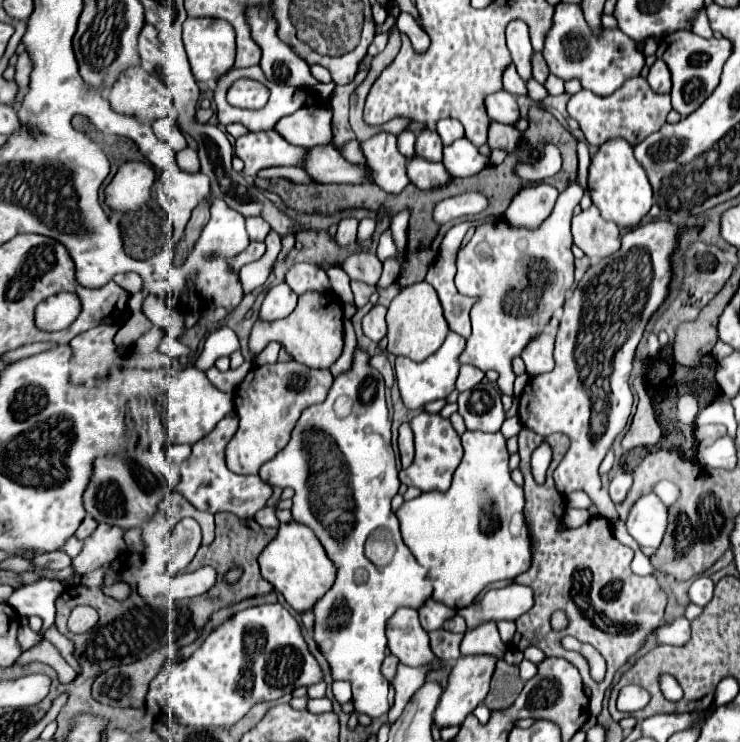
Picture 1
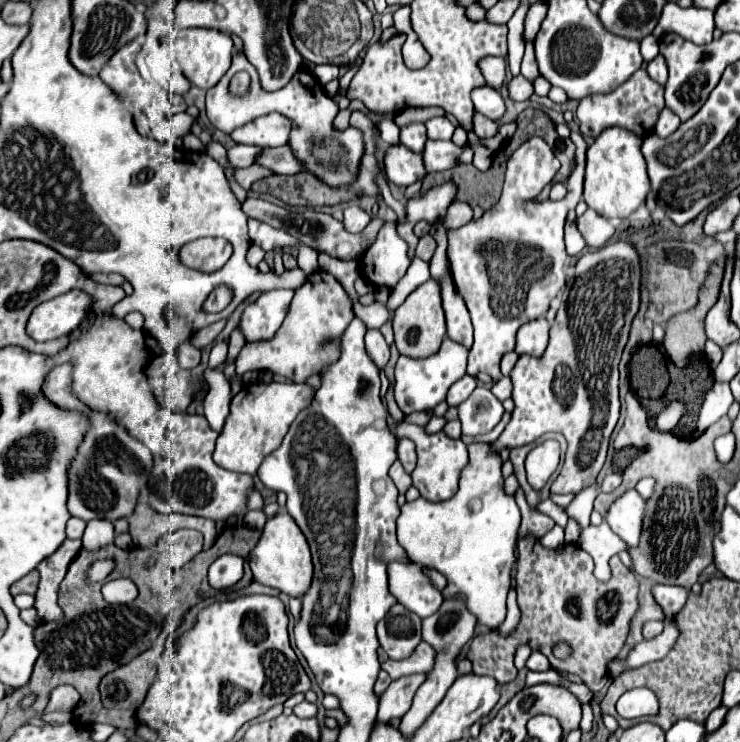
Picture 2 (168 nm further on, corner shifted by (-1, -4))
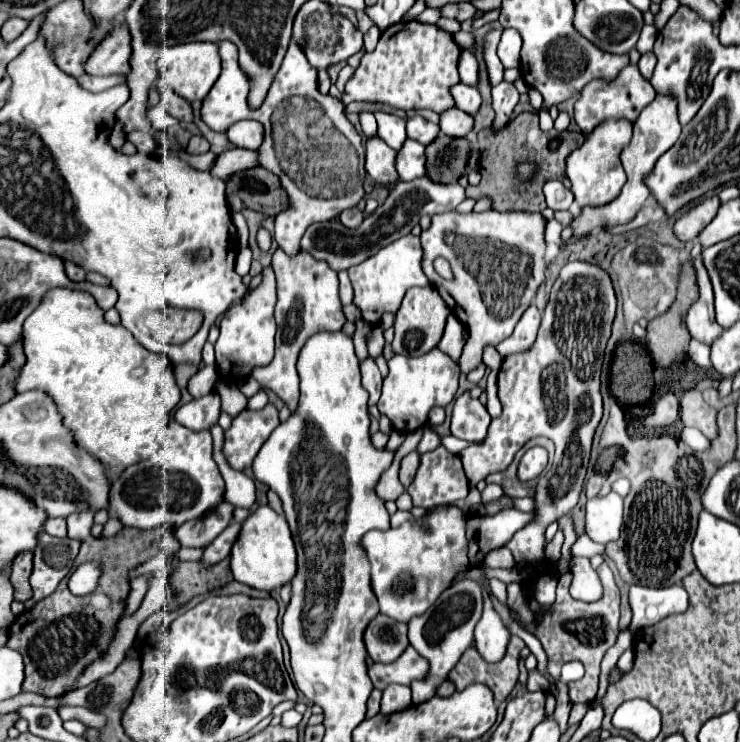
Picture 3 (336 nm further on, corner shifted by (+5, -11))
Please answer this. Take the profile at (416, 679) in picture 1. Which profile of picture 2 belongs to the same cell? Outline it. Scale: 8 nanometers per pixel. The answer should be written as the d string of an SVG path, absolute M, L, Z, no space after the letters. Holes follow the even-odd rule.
M420 642L418 648L414 650L414 656L410 656L410 660L386 660L382 664L382 668L390 674L392 680L398 680L400 676L408 676L408 674L416 674L416 672L430 672L436 664L436 650L428 644L428 642Z

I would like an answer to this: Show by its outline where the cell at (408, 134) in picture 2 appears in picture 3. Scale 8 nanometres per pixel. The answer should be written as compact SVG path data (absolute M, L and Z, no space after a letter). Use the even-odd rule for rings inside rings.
M376 111L374 113L376 123L378 123L378 137L382 141L386 141L392 149L400 149L400 143L404 143L404 119L390 115L390 113L382 113Z

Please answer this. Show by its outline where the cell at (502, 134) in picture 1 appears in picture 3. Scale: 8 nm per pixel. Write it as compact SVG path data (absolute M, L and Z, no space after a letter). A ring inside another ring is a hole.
M458 107L446 109L440 113L440 125L442 125L442 133L444 135L452 135L452 137L464 137L472 131L472 117L464 111L460 111Z

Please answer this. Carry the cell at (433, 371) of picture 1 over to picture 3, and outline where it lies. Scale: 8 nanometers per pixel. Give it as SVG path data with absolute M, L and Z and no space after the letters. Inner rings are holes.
M432 349L420 357L394 355L388 361L388 375L384 377L382 395L376 403L378 411L392 421L392 429L400 433L412 433L426 425L428 411L432 407L446 407L458 389L460 367L440 349Z

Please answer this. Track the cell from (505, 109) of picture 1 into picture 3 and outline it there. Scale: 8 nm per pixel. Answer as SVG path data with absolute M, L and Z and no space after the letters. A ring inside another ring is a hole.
M456 83L454 87L450 87L450 93L454 97L454 103L458 109L466 111L468 115L474 115L480 109L480 93L476 91L476 87L464 85L464 83Z

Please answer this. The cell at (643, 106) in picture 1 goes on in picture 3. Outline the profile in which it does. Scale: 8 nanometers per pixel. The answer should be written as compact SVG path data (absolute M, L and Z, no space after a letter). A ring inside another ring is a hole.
M628 63L612 81L604 81L604 79L594 79L590 81L582 91L580 97L574 105L574 121L576 125L584 131L590 133L596 125L600 125L606 119L628 119L628 121L636 121L636 115L640 115L640 111L656 97L654 87L650 85L650 81L646 81L638 67Z

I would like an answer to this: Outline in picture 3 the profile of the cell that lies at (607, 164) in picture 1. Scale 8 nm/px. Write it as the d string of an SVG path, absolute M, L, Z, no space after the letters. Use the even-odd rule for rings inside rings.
M608 119L608 121L600 123L600 127L596 127L586 137L586 141L568 155L566 175L572 183L570 189L574 193L574 201L578 207L584 207L584 205L596 207L596 205L610 203L612 199L616 199L616 195L620 193L620 189L626 183L626 173L620 163L620 151L628 143L630 137L632 137L632 123L630 121Z

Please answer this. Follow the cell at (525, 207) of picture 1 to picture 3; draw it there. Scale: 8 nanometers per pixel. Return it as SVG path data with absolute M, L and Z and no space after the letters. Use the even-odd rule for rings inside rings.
M548 181L544 185L544 195L546 195L546 203L550 209L570 209L574 195L570 189L566 189L560 181Z

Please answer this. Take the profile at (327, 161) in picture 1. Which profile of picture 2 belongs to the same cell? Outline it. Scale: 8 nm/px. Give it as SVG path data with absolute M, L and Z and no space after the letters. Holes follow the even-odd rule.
M264 148L262 156L258 156L258 164L274 170L276 174L300 174L306 172L306 166L294 156L292 148Z

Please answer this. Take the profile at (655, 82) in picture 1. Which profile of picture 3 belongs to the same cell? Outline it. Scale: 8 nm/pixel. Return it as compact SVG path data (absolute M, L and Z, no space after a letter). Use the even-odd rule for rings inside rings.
M644 53L644 55L640 57L640 61L638 61L638 69L640 69L642 77L644 77L644 79L650 79L654 67L656 67L656 57L654 57L654 53Z

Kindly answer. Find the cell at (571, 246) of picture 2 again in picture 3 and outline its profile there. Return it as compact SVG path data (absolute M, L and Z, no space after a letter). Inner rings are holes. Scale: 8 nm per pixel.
M550 217L550 219L546 219L546 227L544 227L544 239L546 239L546 243L556 243L558 247L562 247L562 243L560 243L560 233L562 233L562 225L554 219L554 217Z

